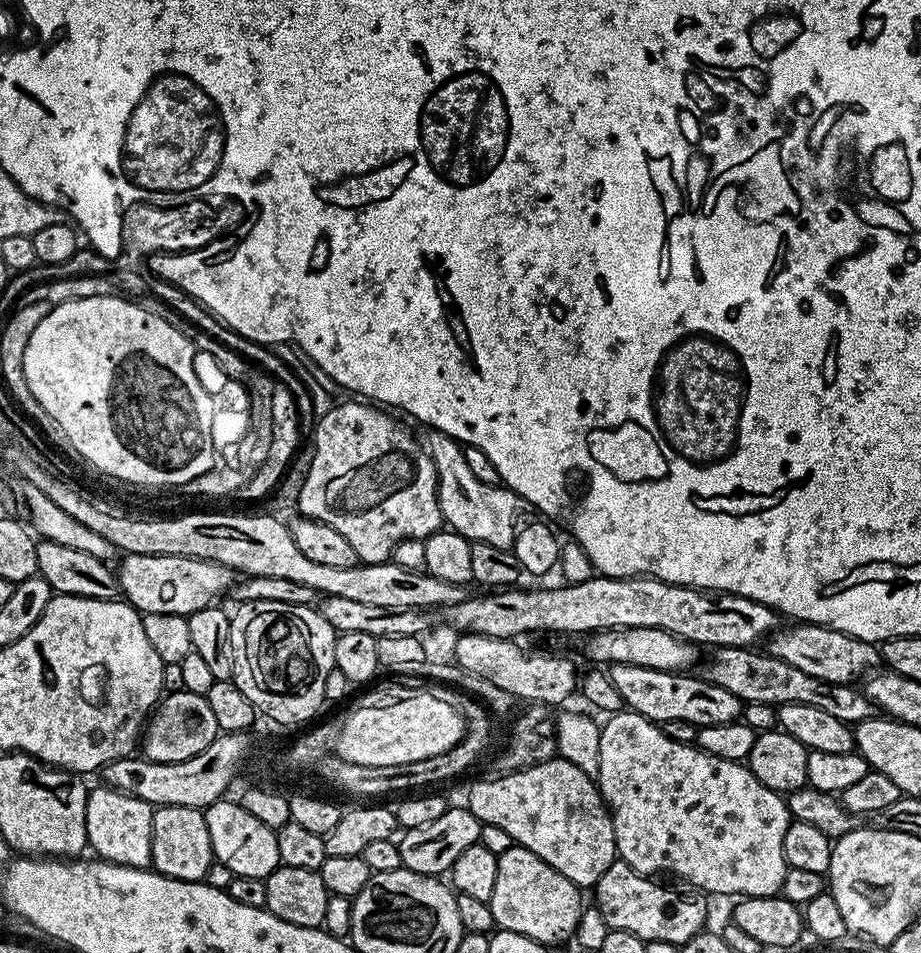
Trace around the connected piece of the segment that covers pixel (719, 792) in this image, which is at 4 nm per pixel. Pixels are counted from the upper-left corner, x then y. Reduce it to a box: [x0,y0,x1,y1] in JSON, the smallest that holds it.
[598,710,790,898]

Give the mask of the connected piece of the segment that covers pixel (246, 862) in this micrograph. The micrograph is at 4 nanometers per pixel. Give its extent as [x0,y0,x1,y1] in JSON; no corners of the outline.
[203,799,281,880]

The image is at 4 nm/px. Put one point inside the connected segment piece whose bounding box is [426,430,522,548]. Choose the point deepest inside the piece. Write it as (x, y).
(482, 512)

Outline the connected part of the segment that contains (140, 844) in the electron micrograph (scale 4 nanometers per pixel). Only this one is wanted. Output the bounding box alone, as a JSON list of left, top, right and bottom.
[86,786,153,868]

